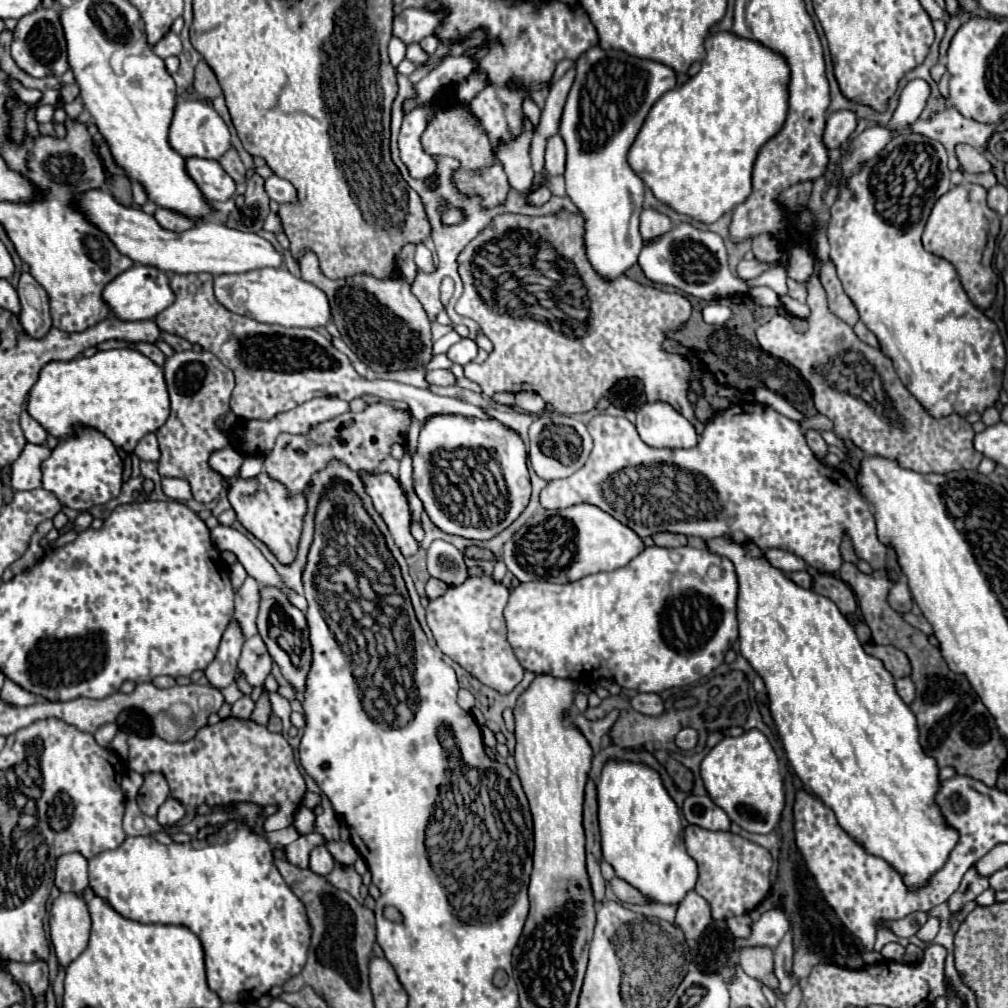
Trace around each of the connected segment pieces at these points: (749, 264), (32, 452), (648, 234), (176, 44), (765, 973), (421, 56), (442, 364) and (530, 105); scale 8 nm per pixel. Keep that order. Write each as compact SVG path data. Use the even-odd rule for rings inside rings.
M754 258L754 260L742 260L736 270L738 270L738 276L742 280L750 280L750 278L756 278L756 276L764 274L770 268L772 268L772 264L766 264L766 262L760 262L760 260Z
M26 444L20 458L12 464L12 488L14 490L34 490L42 486L42 462L52 454L48 446Z
M644 208L640 214L640 232L642 238L652 240L664 232L668 232L672 228L672 222L666 214L658 212L656 208Z
M168 32L160 42L154 44L154 52L160 58L168 58L168 56L178 56L182 52L182 42L174 32Z
M742 948L740 966L748 976L762 980L766 986L776 988L778 980L774 976L774 952L770 948Z
M410 44L410 46L408 46L408 54L406 54L406 58L420 66L420 64L424 64L430 56L428 56L428 54L418 46L418 44Z
M446 354L434 355L432 359L425 365L425 370L448 369L454 363L447 358Z
M528 98L528 100L524 102L524 112L526 112L528 120L532 122L532 126L534 126L534 130L536 130L538 120L540 120L540 108L534 104L534 100L532 100L532 98Z

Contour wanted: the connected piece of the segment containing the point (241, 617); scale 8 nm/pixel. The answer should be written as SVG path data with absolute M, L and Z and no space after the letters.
M246 578L242 588L236 592L234 620L242 626L242 632L246 638L252 638L258 632L256 628L258 594L260 594L260 584L254 578Z

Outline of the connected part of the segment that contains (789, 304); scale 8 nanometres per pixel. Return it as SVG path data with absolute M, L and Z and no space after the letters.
M788 294L780 296L780 302L784 304L784 308L786 308L790 314L794 314L794 316L798 316L798 318L808 318L808 316L810 316L808 306L802 304L802 302L798 302L798 300L794 300L794 298L788 296Z

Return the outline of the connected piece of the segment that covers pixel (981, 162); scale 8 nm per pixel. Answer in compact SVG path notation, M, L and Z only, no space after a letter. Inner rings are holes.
M964 144L958 146L956 156L958 156L958 160L960 160L960 164L964 166L966 172L980 174L980 172L990 172L990 168L992 168L990 162L986 160L986 156L972 146L964 146Z

